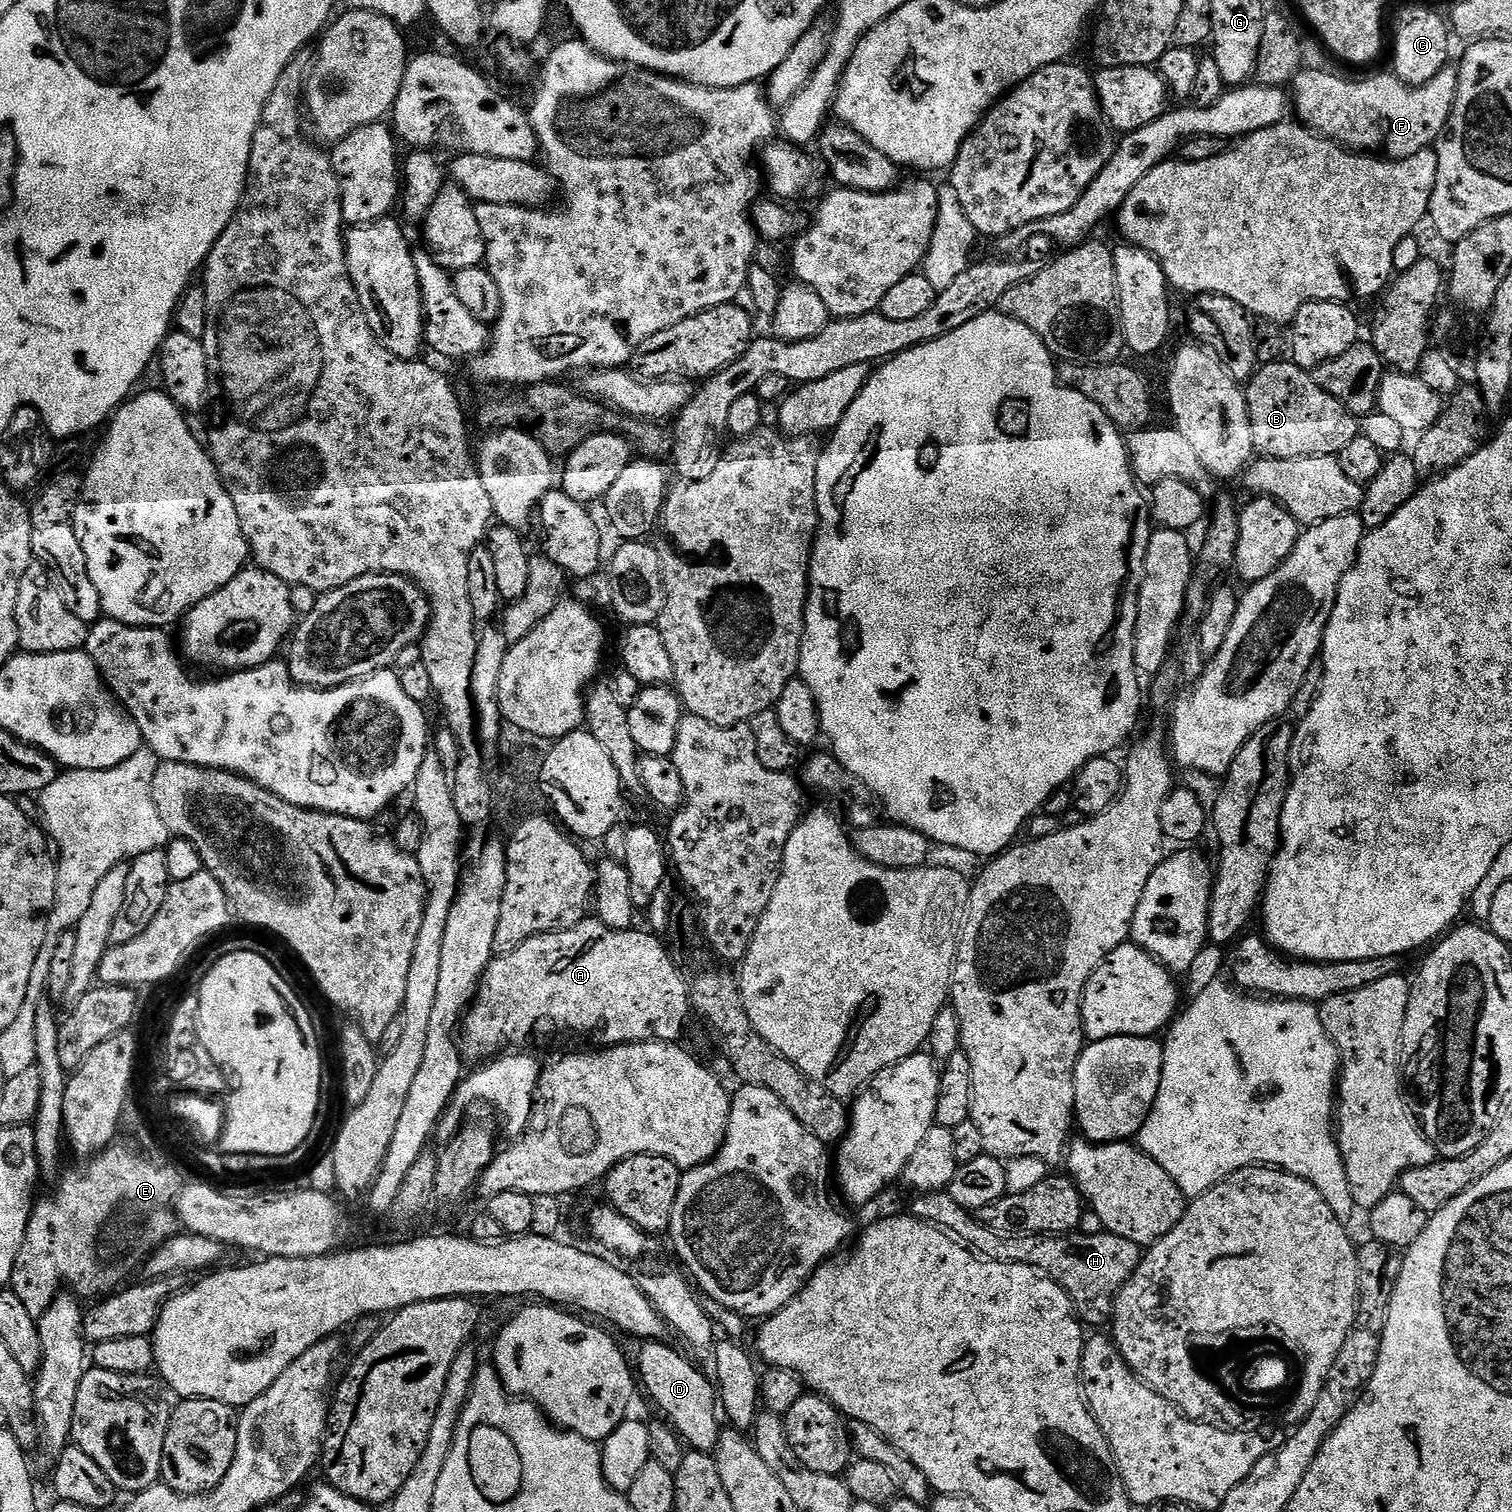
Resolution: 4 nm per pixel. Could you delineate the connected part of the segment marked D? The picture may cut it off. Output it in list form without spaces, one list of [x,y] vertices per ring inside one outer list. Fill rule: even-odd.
[[[648,1342],[641,1347],[644,1349],[636,1360],[637,1365],[635,1364],[638,1369],[639,1383],[640,1380],[644,1383],[649,1398],[660,1407],[659,1415],[671,1424],[672,1429],[679,1434],[691,1451],[715,1453],[722,1431],[716,1389],[710,1383],[709,1377],[707,1380],[686,1357],[679,1356],[674,1349],[660,1343]],[[638,1367],[640,1367],[640,1372]]]

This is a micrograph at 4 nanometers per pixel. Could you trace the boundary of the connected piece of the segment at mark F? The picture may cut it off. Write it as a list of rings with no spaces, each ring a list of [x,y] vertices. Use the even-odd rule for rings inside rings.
[[[1449,66],[1443,68],[1430,82],[1426,82],[1420,88],[1411,88],[1409,84],[1403,84],[1394,74],[1388,76],[1368,76],[1365,80],[1343,80],[1332,72],[1319,72],[1312,68],[1296,73],[1295,80],[1290,88],[1294,93],[1294,116],[1300,124],[1309,131],[1325,140],[1332,140],[1340,147],[1351,150],[1356,154],[1376,154],[1379,148],[1385,148],[1387,159],[1405,160],[1422,150],[1432,148],[1444,128],[1448,125],[1448,119],[1452,113],[1454,98],[1458,86],[1458,74],[1456,68]]]

